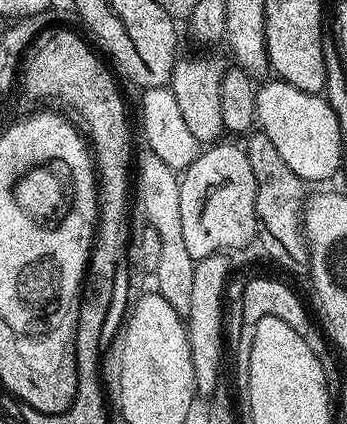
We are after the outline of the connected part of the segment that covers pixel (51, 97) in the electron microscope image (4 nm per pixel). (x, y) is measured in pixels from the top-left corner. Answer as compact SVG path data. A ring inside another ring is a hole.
M46 30L36 37L35 47L28 53L29 65L23 68L19 84L25 87L27 95L37 96L41 103L38 105L64 116L91 145L97 181L97 226L75 319L81 323L81 366L77 369L77 375L81 377L79 383L81 388L98 388L103 384L101 335L105 332L109 307L113 304L117 263L126 259L129 243L131 169L135 164L133 136L129 133L125 100L117 89L118 77L109 73L110 65L105 65L89 49L83 37L73 32L57 31Z

